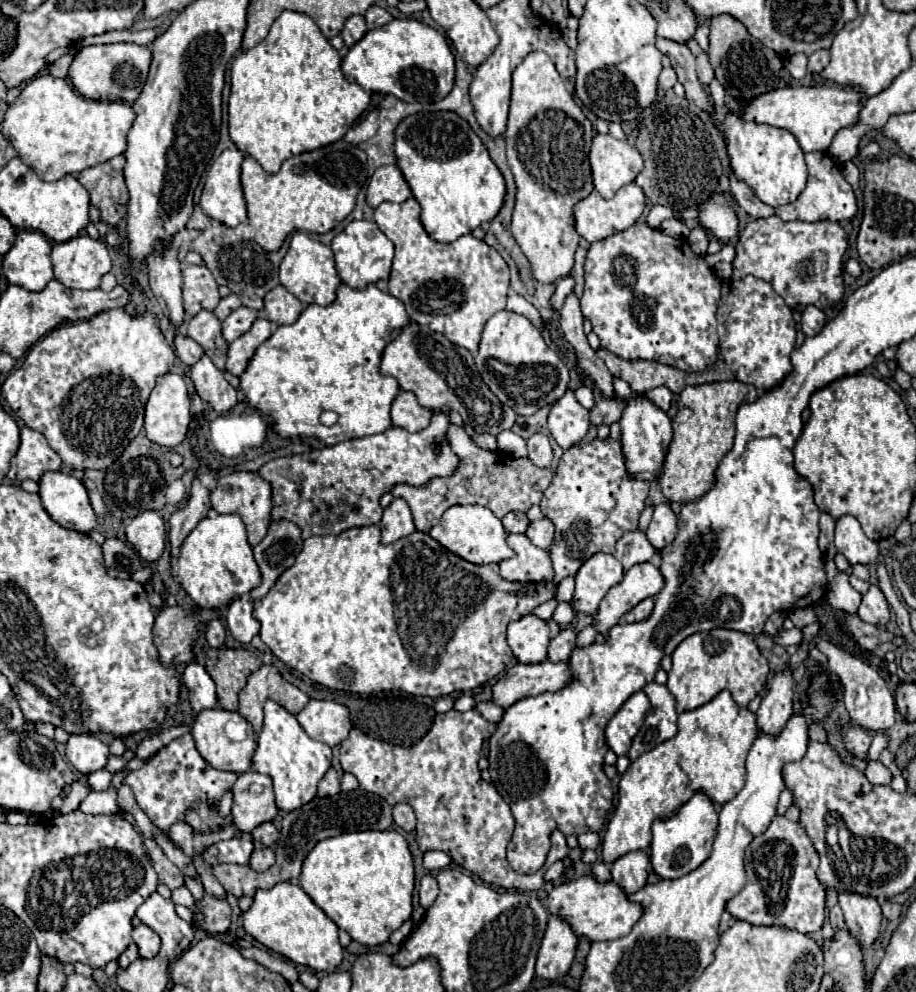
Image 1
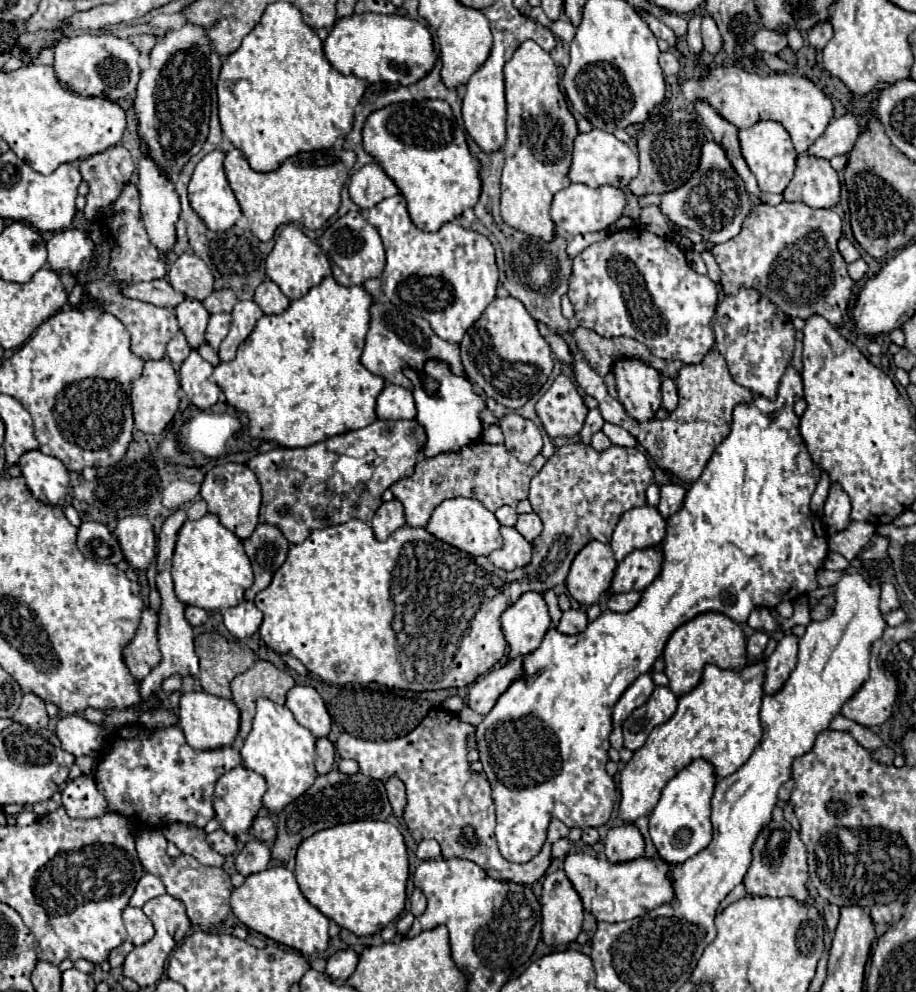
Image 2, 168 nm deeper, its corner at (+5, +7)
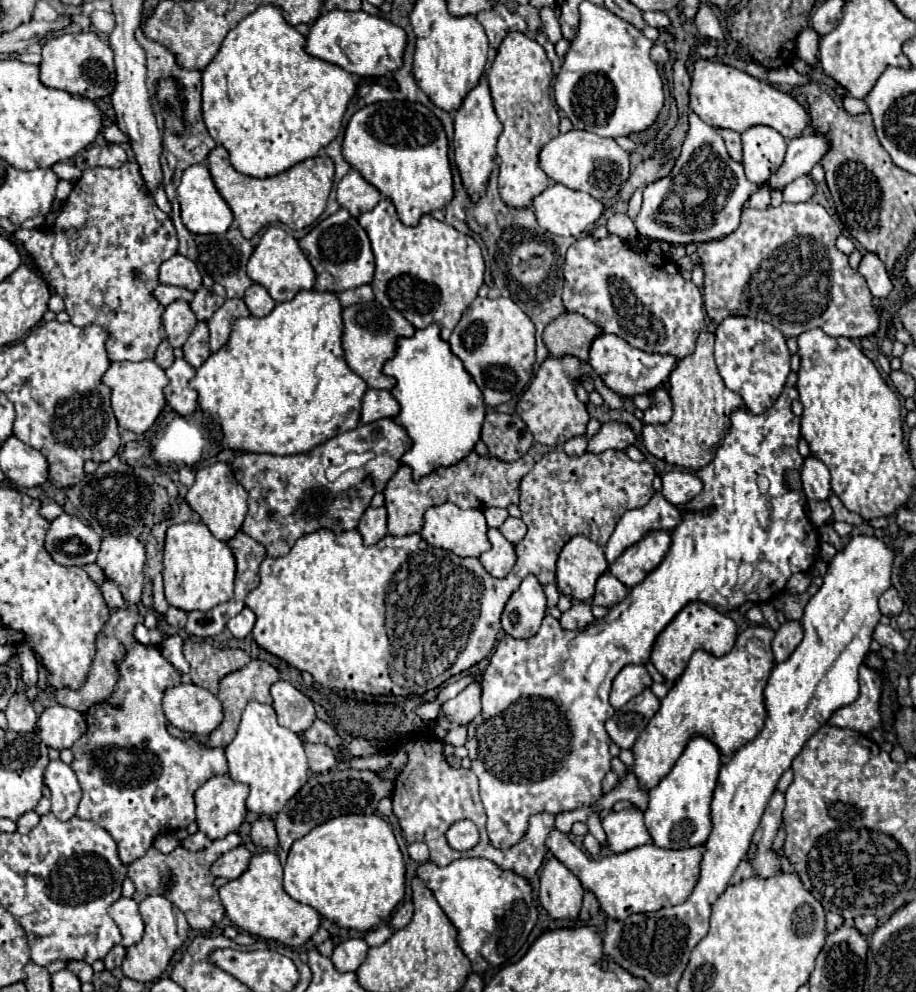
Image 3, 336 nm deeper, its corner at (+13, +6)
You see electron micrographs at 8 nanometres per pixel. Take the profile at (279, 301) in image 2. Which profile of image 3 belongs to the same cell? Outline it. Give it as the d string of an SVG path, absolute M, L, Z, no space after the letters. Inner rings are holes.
M252 284L246 294L244 294L244 302L248 306L248 310L252 312L252 316L266 316L274 310L276 302L272 300L272 296L266 292L264 286L260 284Z

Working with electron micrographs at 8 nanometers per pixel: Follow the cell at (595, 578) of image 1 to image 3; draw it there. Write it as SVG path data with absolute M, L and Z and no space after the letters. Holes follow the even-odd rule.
M586 536L572 538L560 552L556 584L560 594L580 602L594 596L596 580L608 570L604 550Z

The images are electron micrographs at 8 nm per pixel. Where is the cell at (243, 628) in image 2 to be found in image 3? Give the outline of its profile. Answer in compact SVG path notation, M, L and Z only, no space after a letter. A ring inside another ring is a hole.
M244 606L244 610L240 614L236 614L234 618L230 618L226 626L234 634L234 638L246 638L254 628L254 620L256 620L254 612L248 606Z

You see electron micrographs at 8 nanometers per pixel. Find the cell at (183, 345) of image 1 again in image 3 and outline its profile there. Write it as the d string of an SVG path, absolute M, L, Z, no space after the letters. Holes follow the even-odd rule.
M164 340L164 342L158 346L158 350L156 350L156 358L154 358L154 360L156 360L164 370L172 366L172 362L174 362L174 348L170 346L168 340Z

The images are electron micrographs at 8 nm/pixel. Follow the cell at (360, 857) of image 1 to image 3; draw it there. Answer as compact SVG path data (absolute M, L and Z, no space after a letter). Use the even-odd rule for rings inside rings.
M340 816L312 828L304 838L292 844L284 865L283 884L296 902L312 906L330 922L342 928L370 932L372 928L384 924L396 904L404 898L404 860L392 828L380 816Z

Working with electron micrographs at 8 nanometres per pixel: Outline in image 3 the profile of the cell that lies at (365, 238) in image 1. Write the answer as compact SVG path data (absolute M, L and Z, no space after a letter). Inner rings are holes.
M344 208L314 226L298 244L316 270L316 290L344 292L362 284L370 284L374 278L374 254L368 234L358 224L358 220L350 216L350 212Z

